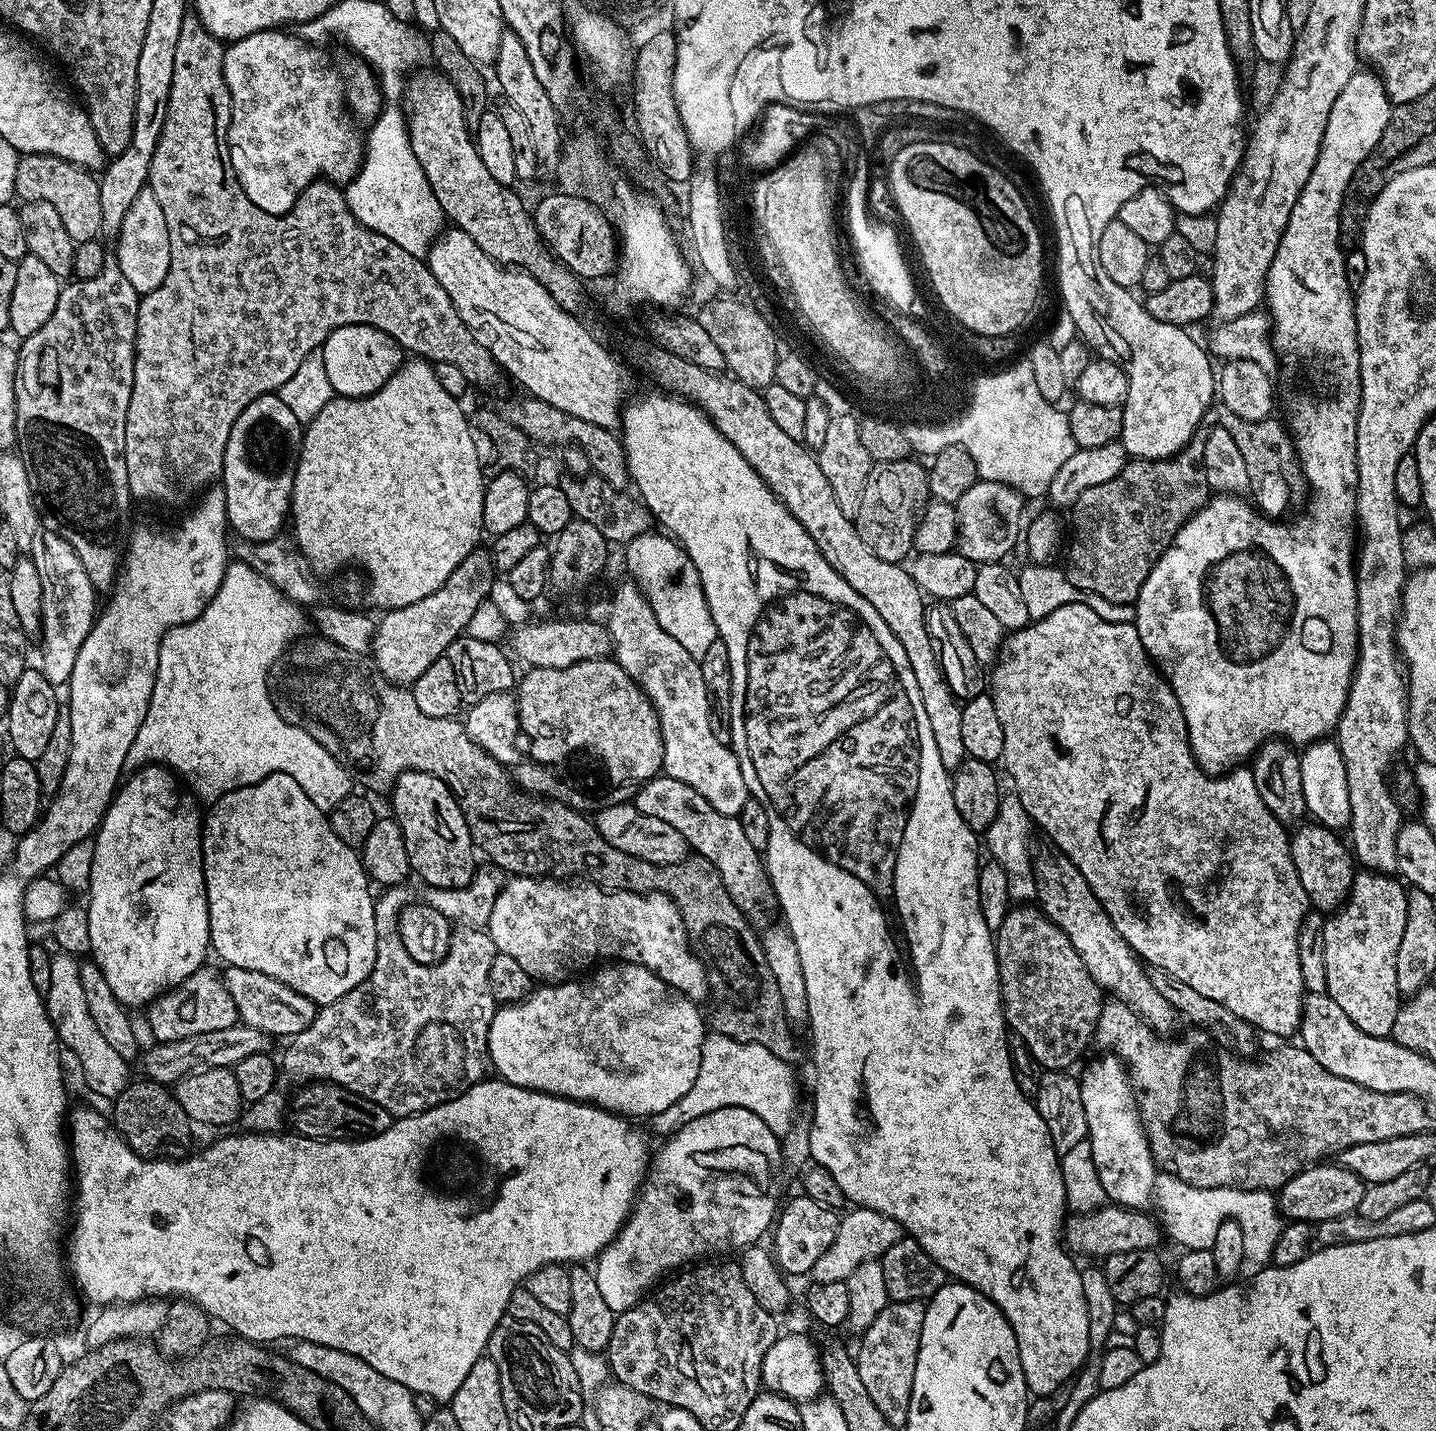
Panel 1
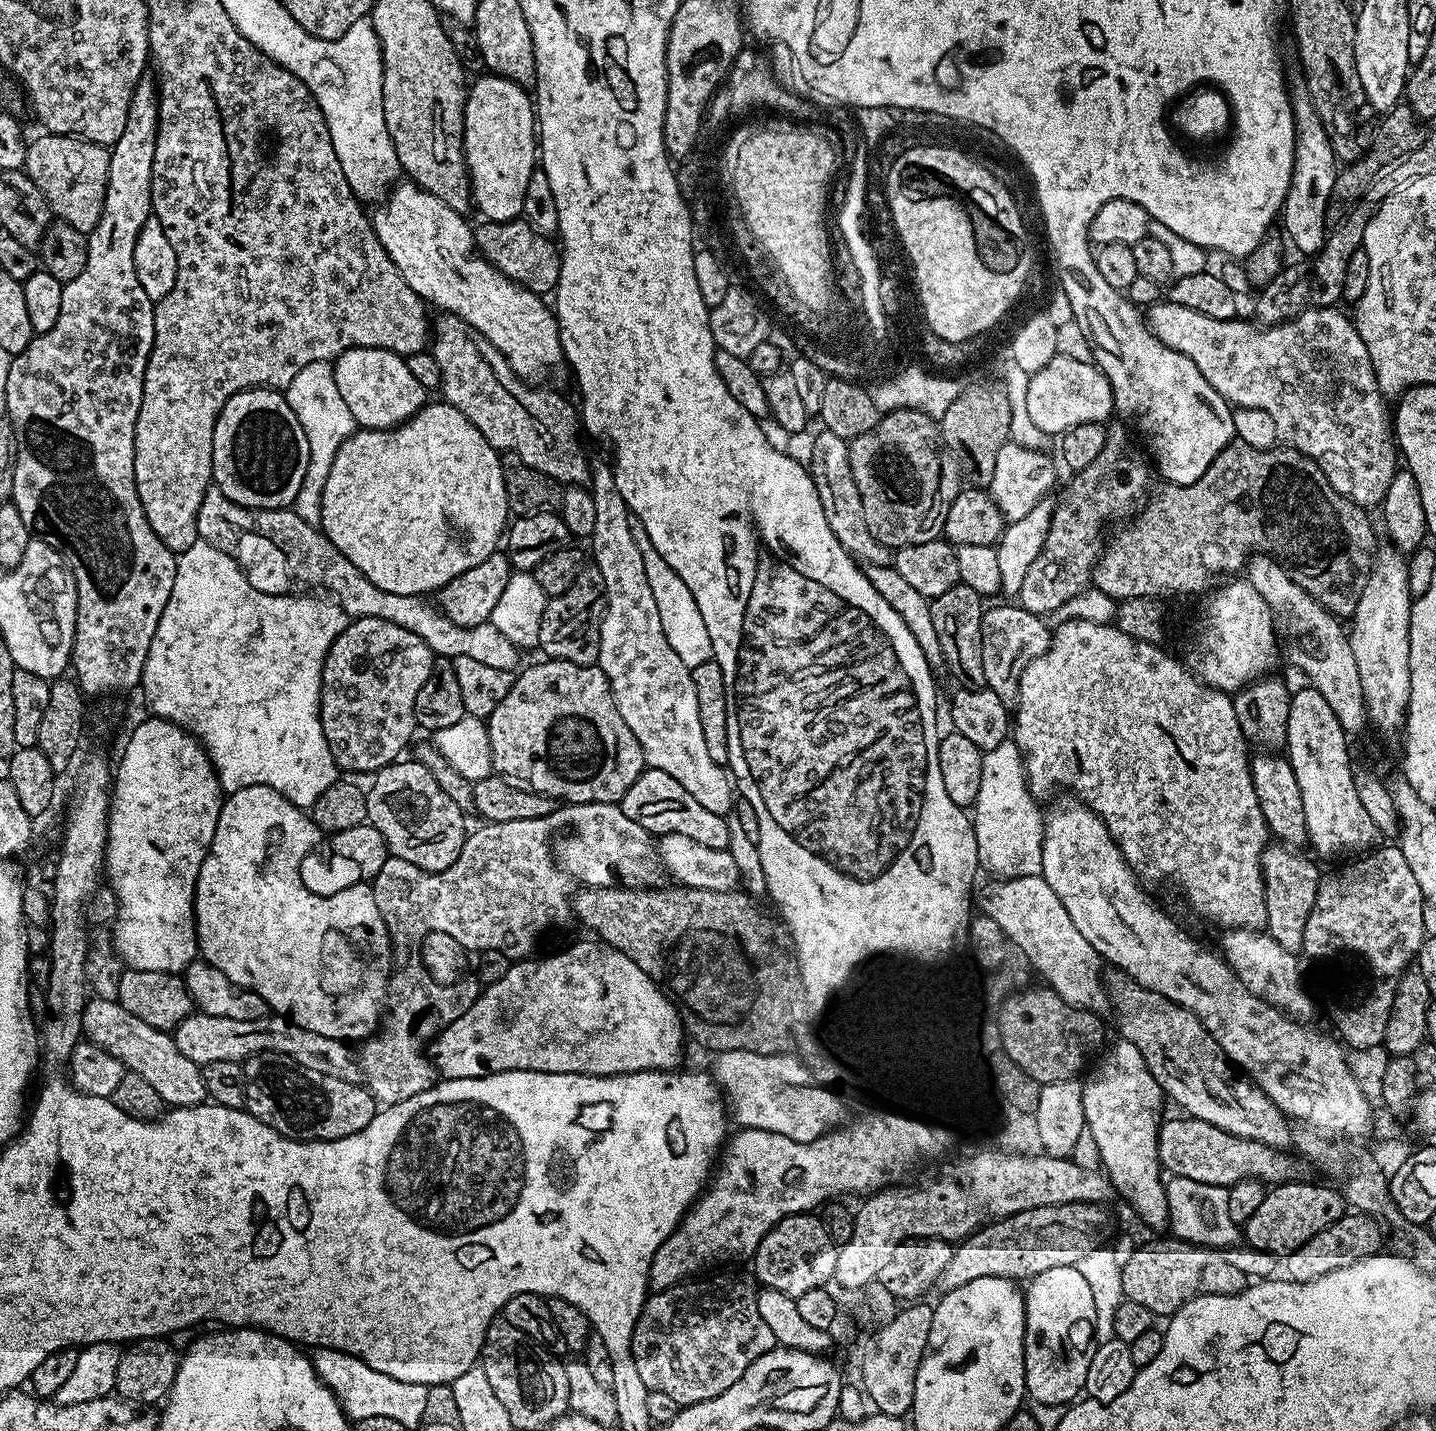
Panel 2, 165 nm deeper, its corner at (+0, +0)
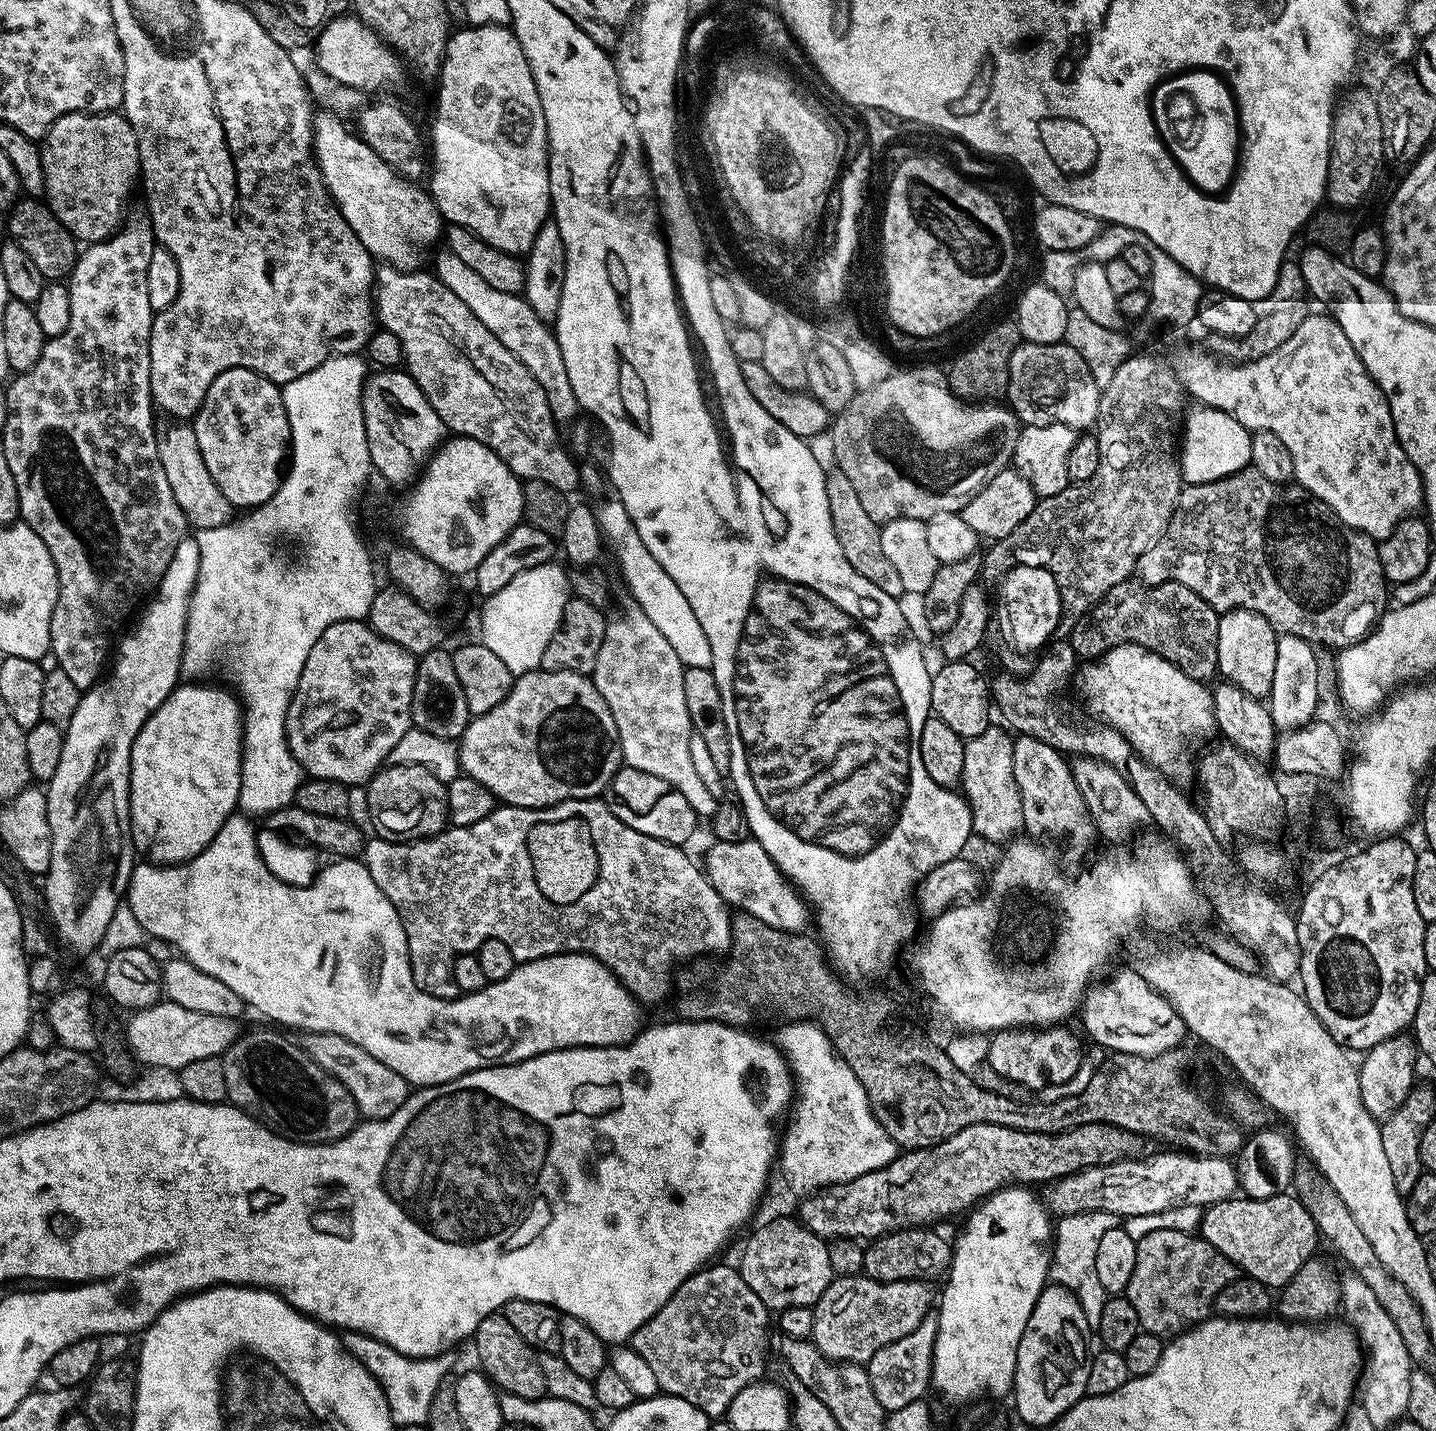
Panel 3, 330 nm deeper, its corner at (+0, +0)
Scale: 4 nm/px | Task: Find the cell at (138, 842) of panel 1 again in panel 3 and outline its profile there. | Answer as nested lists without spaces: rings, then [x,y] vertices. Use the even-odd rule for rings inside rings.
[[[184,682],[177,686],[166,702],[150,714],[142,730],[138,730],[138,738],[134,738],[128,791],[132,847],[137,853],[145,852],[148,855],[145,857],[157,866],[185,864],[202,854],[240,803],[244,757],[242,704],[231,691],[200,683],[204,682]]]

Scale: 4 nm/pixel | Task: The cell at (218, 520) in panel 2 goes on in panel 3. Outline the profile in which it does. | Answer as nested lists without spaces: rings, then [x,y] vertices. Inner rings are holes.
[[[172,422],[165,432],[158,436],[158,458],[166,470],[166,482],[170,482],[170,490],[174,490],[174,499],[182,514],[188,519],[193,529],[222,526],[233,519],[234,506],[218,490],[218,486],[206,470],[200,457],[198,442],[194,430],[187,423]]]

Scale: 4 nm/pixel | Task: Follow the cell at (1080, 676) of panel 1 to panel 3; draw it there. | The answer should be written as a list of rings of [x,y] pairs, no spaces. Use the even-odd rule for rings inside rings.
[[[1136,644],[1116,645],[1110,651],[1085,663],[1079,669],[1080,692],[1088,703],[1097,721],[1114,726],[1130,742],[1130,746],[1146,762],[1150,762],[1163,776],[1173,782],[1192,780],[1194,776],[1194,754],[1192,745],[1201,740],[1211,741],[1218,729],[1214,718],[1214,702],[1212,688],[1202,681],[1196,681],[1184,674],[1172,662],[1159,657]]]

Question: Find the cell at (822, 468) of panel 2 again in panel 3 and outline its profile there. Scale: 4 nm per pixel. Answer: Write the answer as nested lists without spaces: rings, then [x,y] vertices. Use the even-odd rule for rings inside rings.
[[[838,470],[829,471],[826,475],[826,498],[830,498],[830,518],[834,522],[838,546],[842,546],[842,554],[846,554],[846,562],[850,562],[850,566],[854,566],[854,570],[858,570],[862,578],[870,578],[870,582],[874,582],[878,590],[886,590],[886,594],[897,598],[903,597],[905,590],[902,581],[894,571],[890,558],[882,554],[881,525],[872,520],[870,514],[866,514],[850,478],[846,478],[846,474]]]

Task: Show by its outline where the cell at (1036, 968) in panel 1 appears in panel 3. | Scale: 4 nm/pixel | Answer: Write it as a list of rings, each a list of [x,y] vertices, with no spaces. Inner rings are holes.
[[[1048,1026],[1033,1028],[1002,1028],[991,1033],[987,1063],[1005,1078],[1014,1078],[1022,1086],[1039,1090],[1046,1086],[1058,1086],[1070,1082],[1078,1066],[1085,1063],[1085,1041],[1075,1036],[1068,1026]]]

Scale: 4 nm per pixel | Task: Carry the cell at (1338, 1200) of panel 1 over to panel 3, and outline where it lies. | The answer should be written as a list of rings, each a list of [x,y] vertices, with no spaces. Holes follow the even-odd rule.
[[[1295,1194],[1261,1200],[1233,1198],[1207,1205],[1200,1217],[1198,1232],[1210,1246],[1214,1246],[1214,1250],[1226,1254],[1243,1275],[1273,1290],[1285,1288],[1290,1278],[1317,1255],[1316,1222]]]

